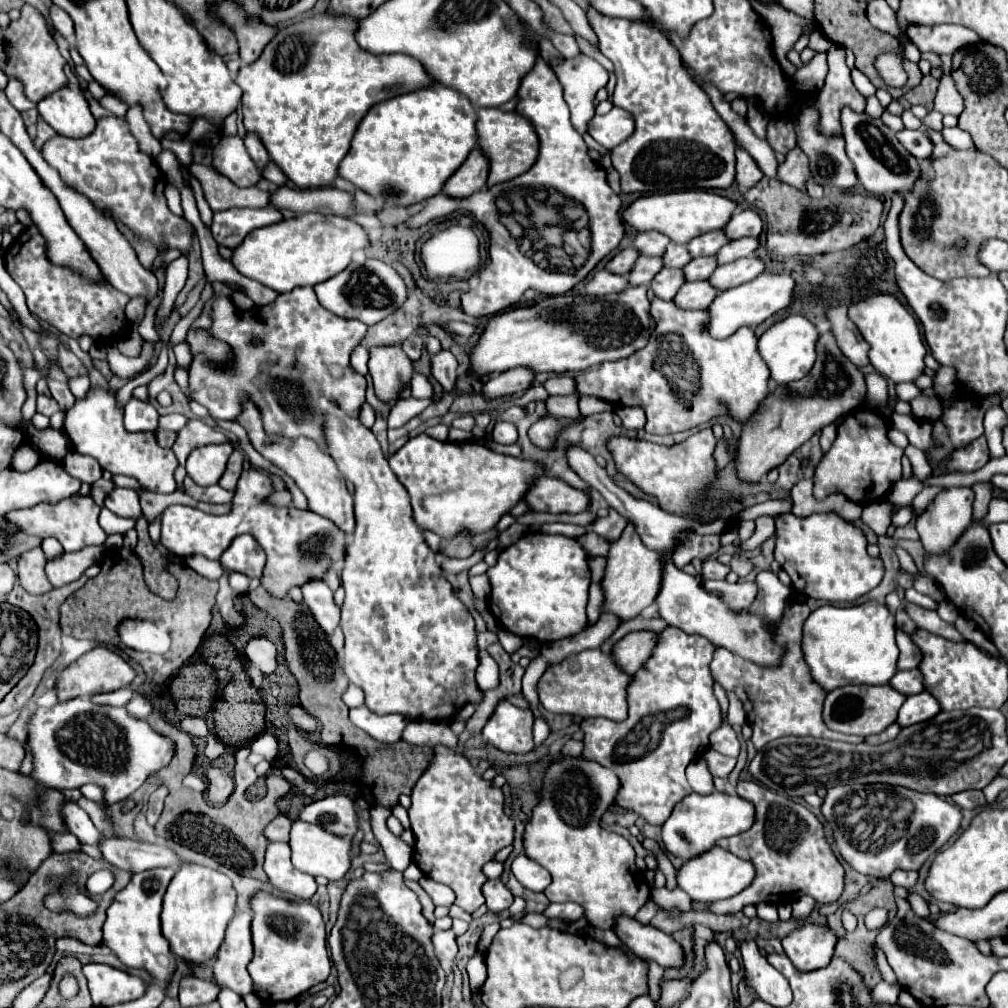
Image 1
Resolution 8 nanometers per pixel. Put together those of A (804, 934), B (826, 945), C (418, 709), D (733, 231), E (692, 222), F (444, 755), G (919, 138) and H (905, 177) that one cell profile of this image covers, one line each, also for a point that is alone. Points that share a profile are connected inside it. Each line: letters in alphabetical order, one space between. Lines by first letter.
A B
C
D
E
F
G
H

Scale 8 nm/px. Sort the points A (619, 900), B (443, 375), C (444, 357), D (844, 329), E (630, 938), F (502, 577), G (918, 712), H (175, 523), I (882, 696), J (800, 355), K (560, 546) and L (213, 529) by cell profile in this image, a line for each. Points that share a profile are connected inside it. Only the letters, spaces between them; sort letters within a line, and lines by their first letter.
A
B C
D
E
F K
G
H L
I
J

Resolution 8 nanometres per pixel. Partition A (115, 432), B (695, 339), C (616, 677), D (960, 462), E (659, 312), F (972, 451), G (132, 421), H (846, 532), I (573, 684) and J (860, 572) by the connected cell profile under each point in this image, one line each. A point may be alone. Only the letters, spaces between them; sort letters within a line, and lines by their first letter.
A
B E
C I
D F
G
H J

